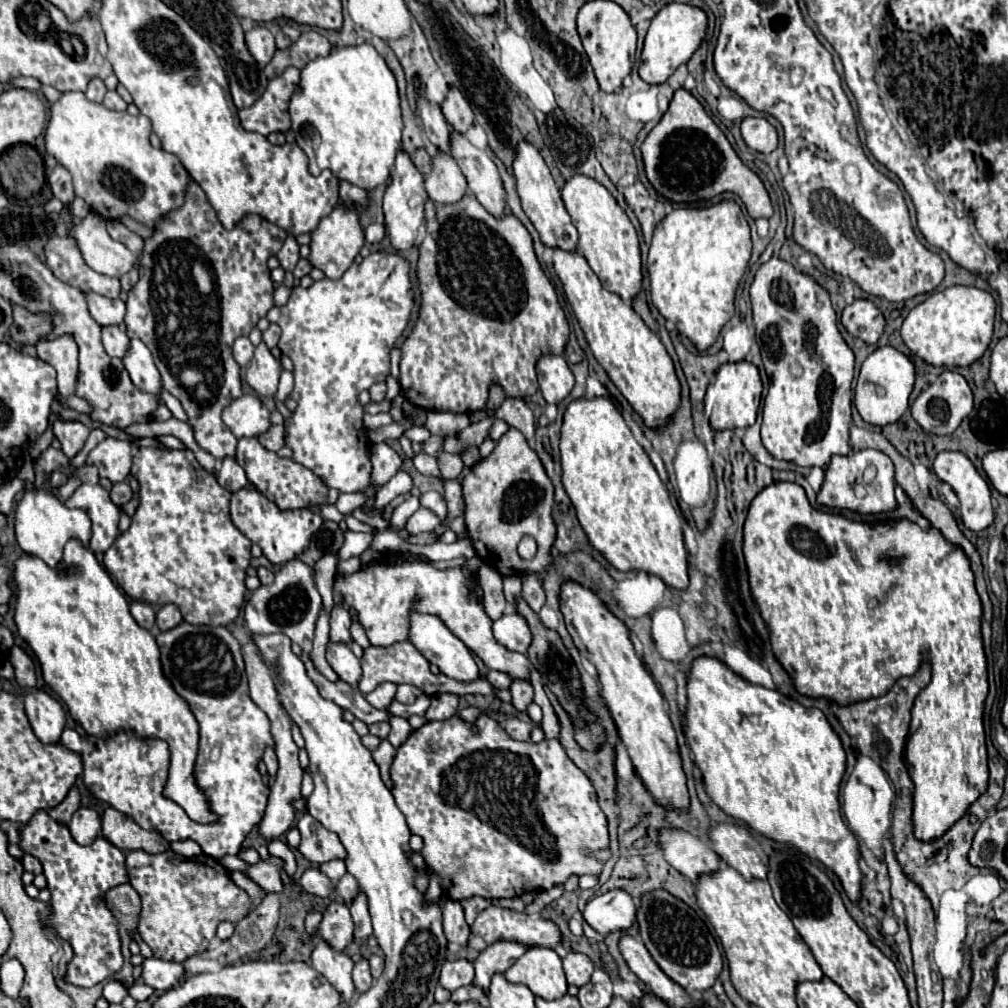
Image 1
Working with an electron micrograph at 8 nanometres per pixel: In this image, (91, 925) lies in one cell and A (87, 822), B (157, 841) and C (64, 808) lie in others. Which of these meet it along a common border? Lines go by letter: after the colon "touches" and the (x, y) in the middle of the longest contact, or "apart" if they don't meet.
A: touches (77, 841)
B: touches (112, 844)
C: touches (56, 819)

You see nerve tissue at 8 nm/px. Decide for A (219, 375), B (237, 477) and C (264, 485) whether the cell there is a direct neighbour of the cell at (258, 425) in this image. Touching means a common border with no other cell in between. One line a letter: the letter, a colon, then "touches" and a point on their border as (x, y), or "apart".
A: touches (222, 416)
B: apart
C: touches (247, 436)

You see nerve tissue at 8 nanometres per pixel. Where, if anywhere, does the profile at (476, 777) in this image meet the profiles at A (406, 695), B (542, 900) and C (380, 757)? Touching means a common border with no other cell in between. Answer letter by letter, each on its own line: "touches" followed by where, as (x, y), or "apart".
A: apart
B: touches (551, 887)
C: touches (389, 771)

